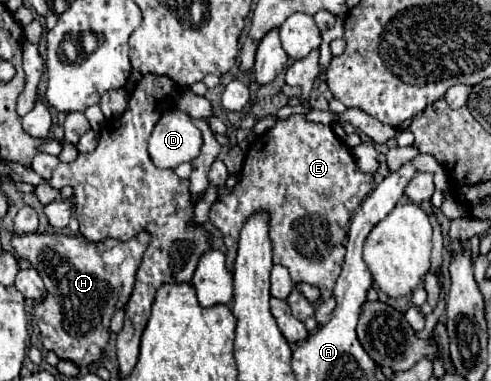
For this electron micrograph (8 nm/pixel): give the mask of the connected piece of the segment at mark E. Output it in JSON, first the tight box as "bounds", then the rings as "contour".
{"bounds":[211,115,375,301],"contour":[[[291,115],[281,119],[273,129],[255,137],[245,153],[245,163],[241,169],[241,181],[233,193],[225,193],[225,185],[219,187],[221,201],[211,207],[211,221],[223,233],[227,245],[227,265],[233,271],[233,257],[237,255],[237,233],[245,223],[249,213],[265,209],[271,215],[271,241],[273,241],[273,263],[289,269],[293,285],[311,283],[321,289],[321,301],[333,295],[335,281],[343,267],[345,257],[345,237],[349,233],[349,221],[353,211],[363,203],[363,199],[373,191],[375,179],[369,173],[361,173],[355,165],[351,149],[333,133],[331,127],[323,123],[311,123],[305,115]]]}

